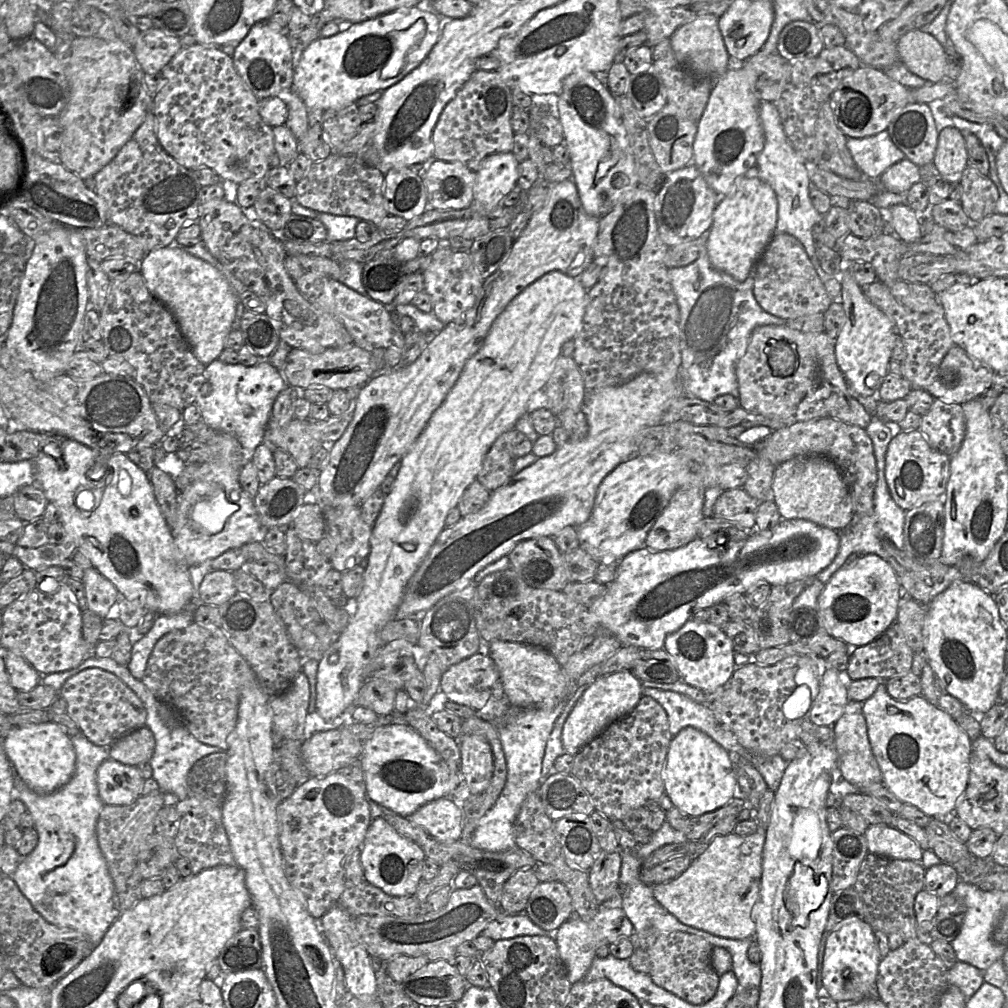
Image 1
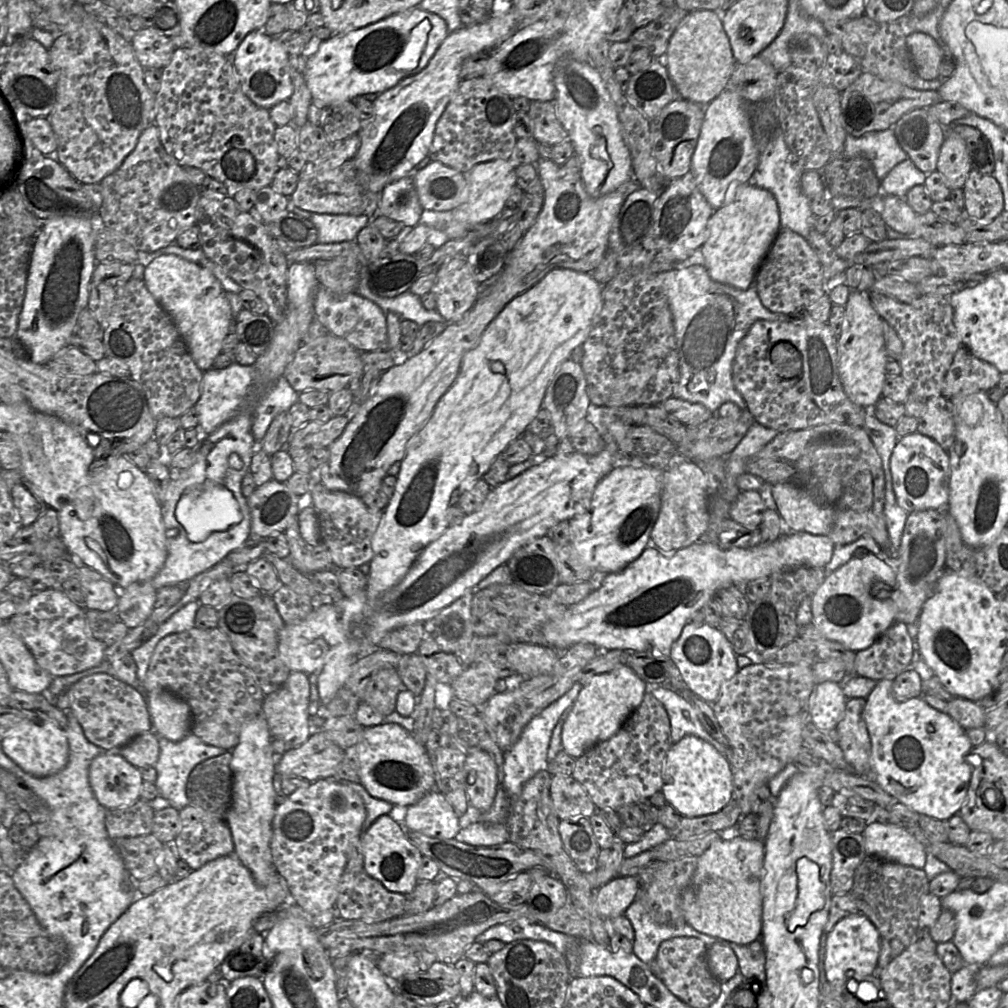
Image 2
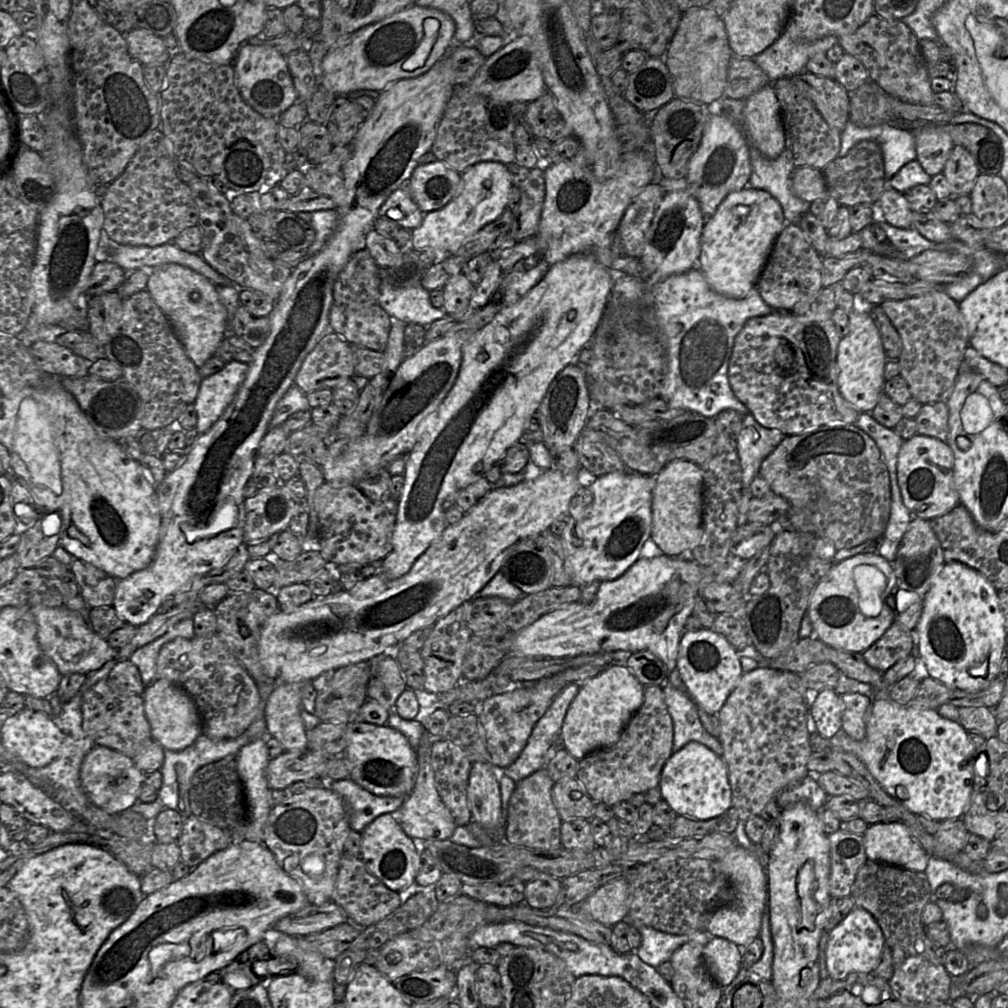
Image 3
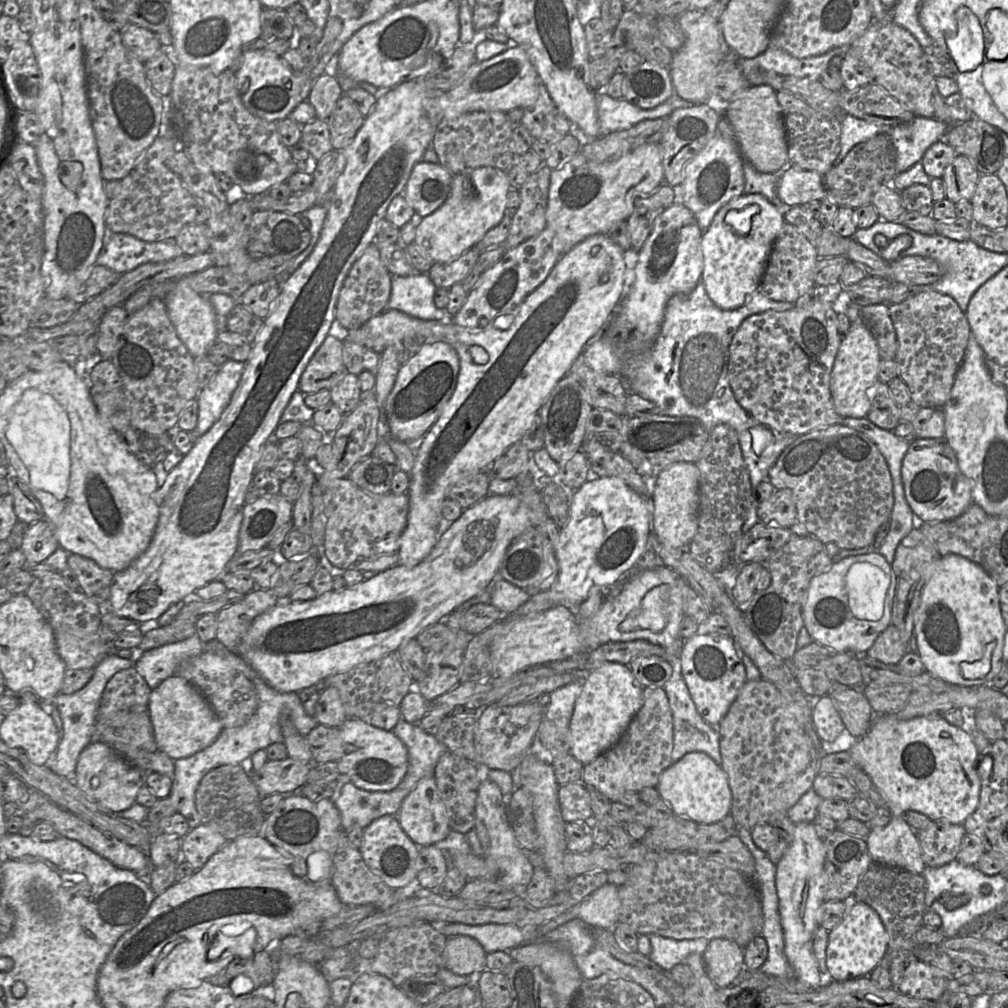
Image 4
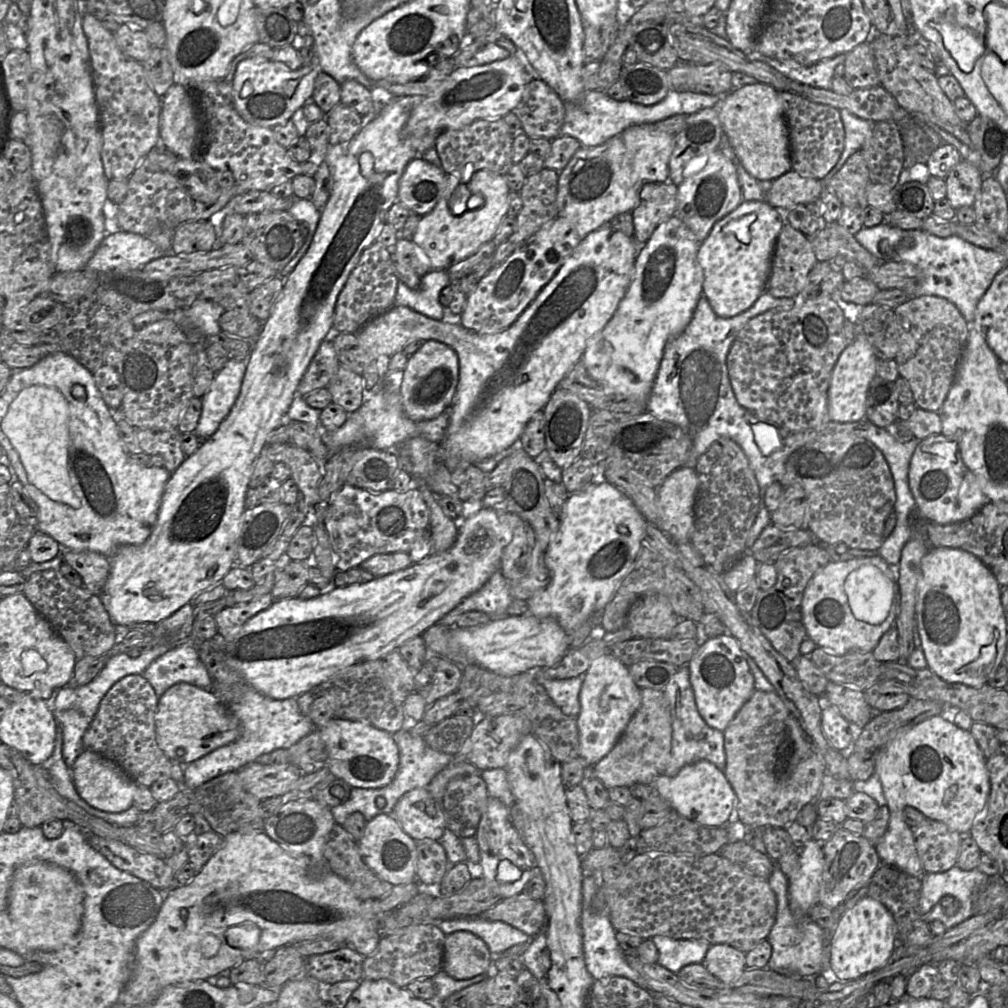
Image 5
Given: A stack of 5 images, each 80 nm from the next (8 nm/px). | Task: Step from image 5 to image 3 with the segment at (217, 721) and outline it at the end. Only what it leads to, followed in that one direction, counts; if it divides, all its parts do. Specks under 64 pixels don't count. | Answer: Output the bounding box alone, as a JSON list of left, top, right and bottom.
[143,679,202,751]

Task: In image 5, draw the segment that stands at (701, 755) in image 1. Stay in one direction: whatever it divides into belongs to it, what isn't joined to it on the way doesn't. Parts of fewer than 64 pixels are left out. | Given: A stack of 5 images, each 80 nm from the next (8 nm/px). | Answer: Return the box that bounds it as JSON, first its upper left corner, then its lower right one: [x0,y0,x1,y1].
[648,761,735,827]

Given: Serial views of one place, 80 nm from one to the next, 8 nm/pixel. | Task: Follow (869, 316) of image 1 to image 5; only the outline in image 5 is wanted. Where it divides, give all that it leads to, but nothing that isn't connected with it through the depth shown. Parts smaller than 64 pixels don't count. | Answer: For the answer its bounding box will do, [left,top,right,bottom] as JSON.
[828,333,877,423]

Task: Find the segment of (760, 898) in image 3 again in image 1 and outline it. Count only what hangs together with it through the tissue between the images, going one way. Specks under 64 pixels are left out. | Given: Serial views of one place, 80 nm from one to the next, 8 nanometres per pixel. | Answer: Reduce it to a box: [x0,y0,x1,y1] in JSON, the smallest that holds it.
[652,825,765,940]

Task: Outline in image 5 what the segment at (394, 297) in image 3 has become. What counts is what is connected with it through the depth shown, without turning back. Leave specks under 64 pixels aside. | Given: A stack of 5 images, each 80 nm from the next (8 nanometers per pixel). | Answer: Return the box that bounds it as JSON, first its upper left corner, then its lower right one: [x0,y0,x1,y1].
[394,270,449,320]

